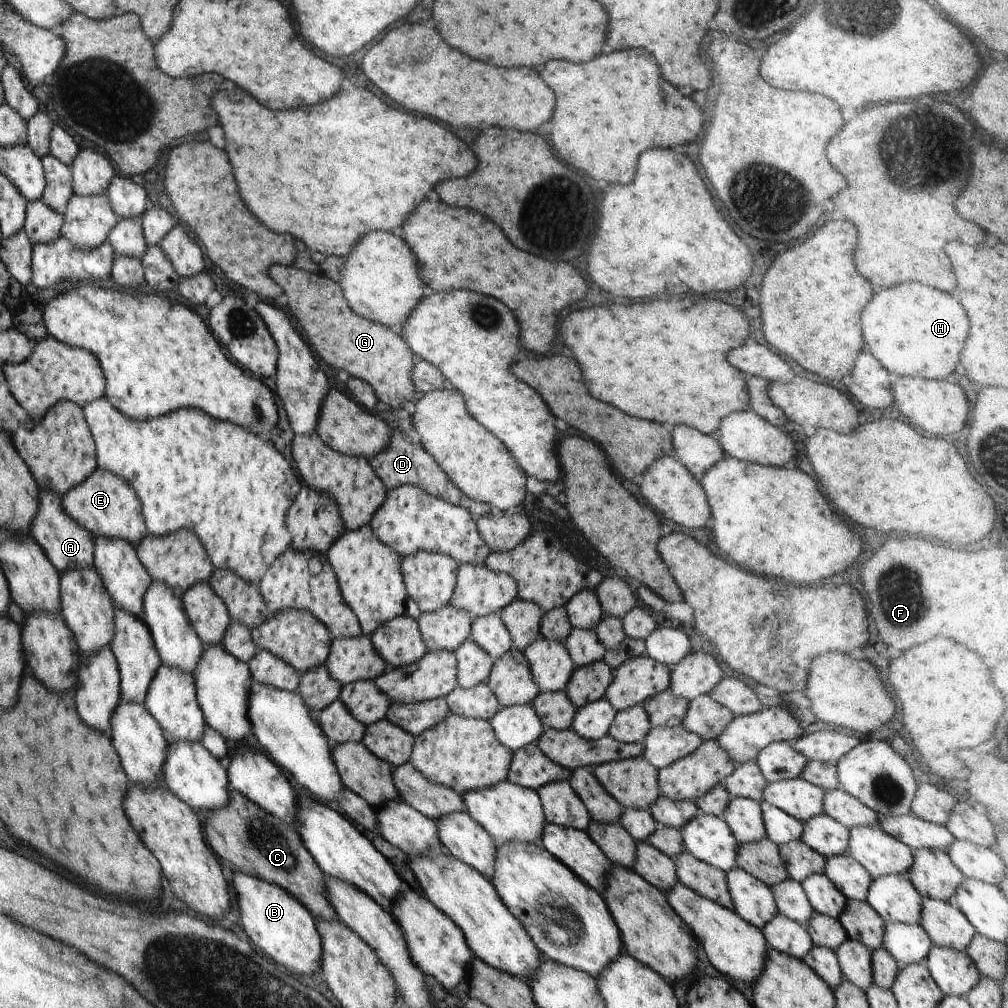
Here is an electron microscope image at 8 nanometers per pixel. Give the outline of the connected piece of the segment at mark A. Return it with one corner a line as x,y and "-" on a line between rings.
54,490
40,492
40,510
36,514
36,520
32,522
30,536
43,548
44,554
51,560
52,566
60,573
76,568
94,568
92,552
95,552
94,538
83,526
74,522
63,507
63,496
56,494

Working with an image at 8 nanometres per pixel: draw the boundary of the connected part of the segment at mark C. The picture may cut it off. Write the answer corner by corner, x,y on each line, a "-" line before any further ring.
230,791
228,806
209,812
206,837
213,852
231,862
234,871
250,874
268,884
280,886
302,903
315,922
340,922
336,910
326,898
325,875
304,847
295,828
284,820
260,810
246,796
238,794
238,791

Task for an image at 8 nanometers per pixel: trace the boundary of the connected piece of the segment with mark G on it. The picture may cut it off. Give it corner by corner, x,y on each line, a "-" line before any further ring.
272,264
268,268
268,276
280,286
282,294
286,295
288,299
286,305
292,312
292,315
294,315
294,318
298,320
300,326
302,326
305,340
308,342
310,348
327,365
338,370
344,378
346,376
354,376
354,378
360,378
362,382
367,382
370,388
374,390
376,398
391,408
402,408
404,402
408,402
408,400
414,398
416,389
412,384
412,380
410,380
410,374
412,374
415,364
410,348
408,348
408,345
402,340
399,334
394,334
387,326
372,322
353,312
348,307
348,304
346,304
344,294
342,294
338,283
330,280
330,278
327,278
323,274
312,274
303,268
298,269
292,264
289,266

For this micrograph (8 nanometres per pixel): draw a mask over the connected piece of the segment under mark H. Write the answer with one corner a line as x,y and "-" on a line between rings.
908,282
896,288
884,288
862,312
864,342
888,372
904,376
946,378
956,368
958,356
968,338
968,316
960,302
950,294
930,286

